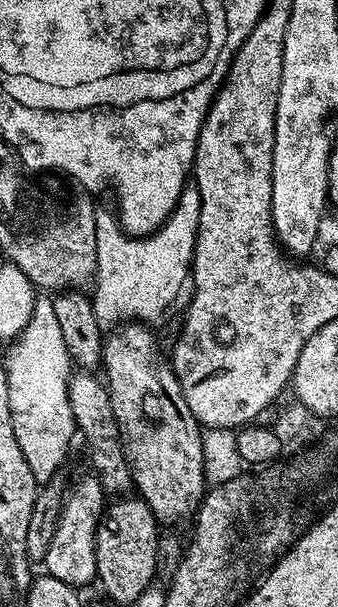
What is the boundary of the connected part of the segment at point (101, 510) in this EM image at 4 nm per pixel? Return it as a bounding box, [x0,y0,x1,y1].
[43,474,107,590]

